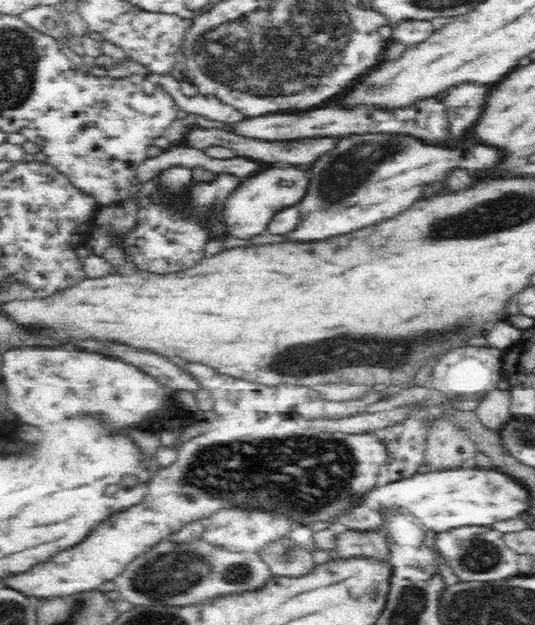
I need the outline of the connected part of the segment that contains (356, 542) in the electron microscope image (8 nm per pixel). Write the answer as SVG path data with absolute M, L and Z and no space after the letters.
M344 530L338 535L337 540L336 556L342 556L342 558L366 556L374 560L388 560L390 556L388 540L380 532Z

